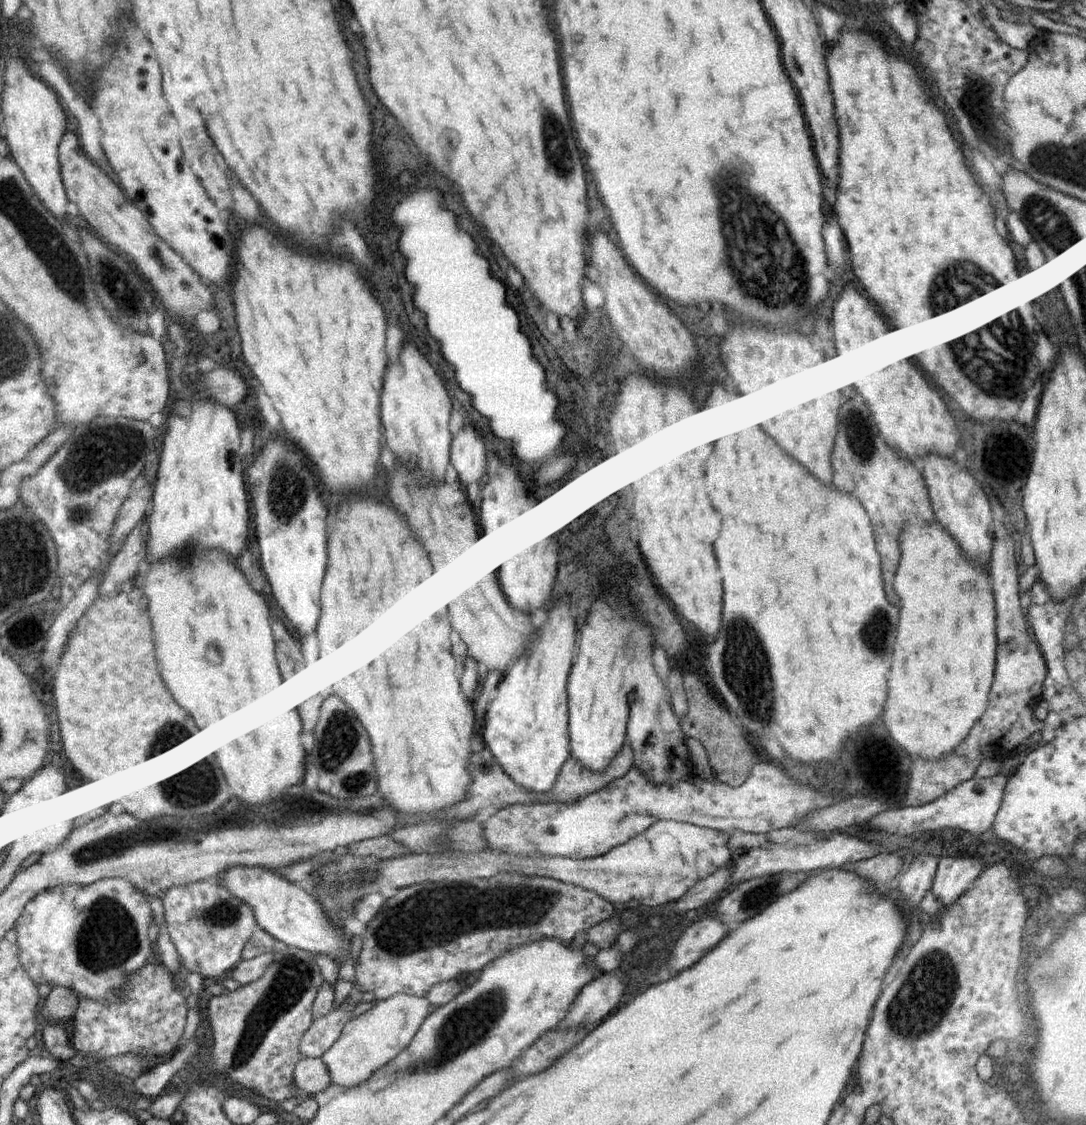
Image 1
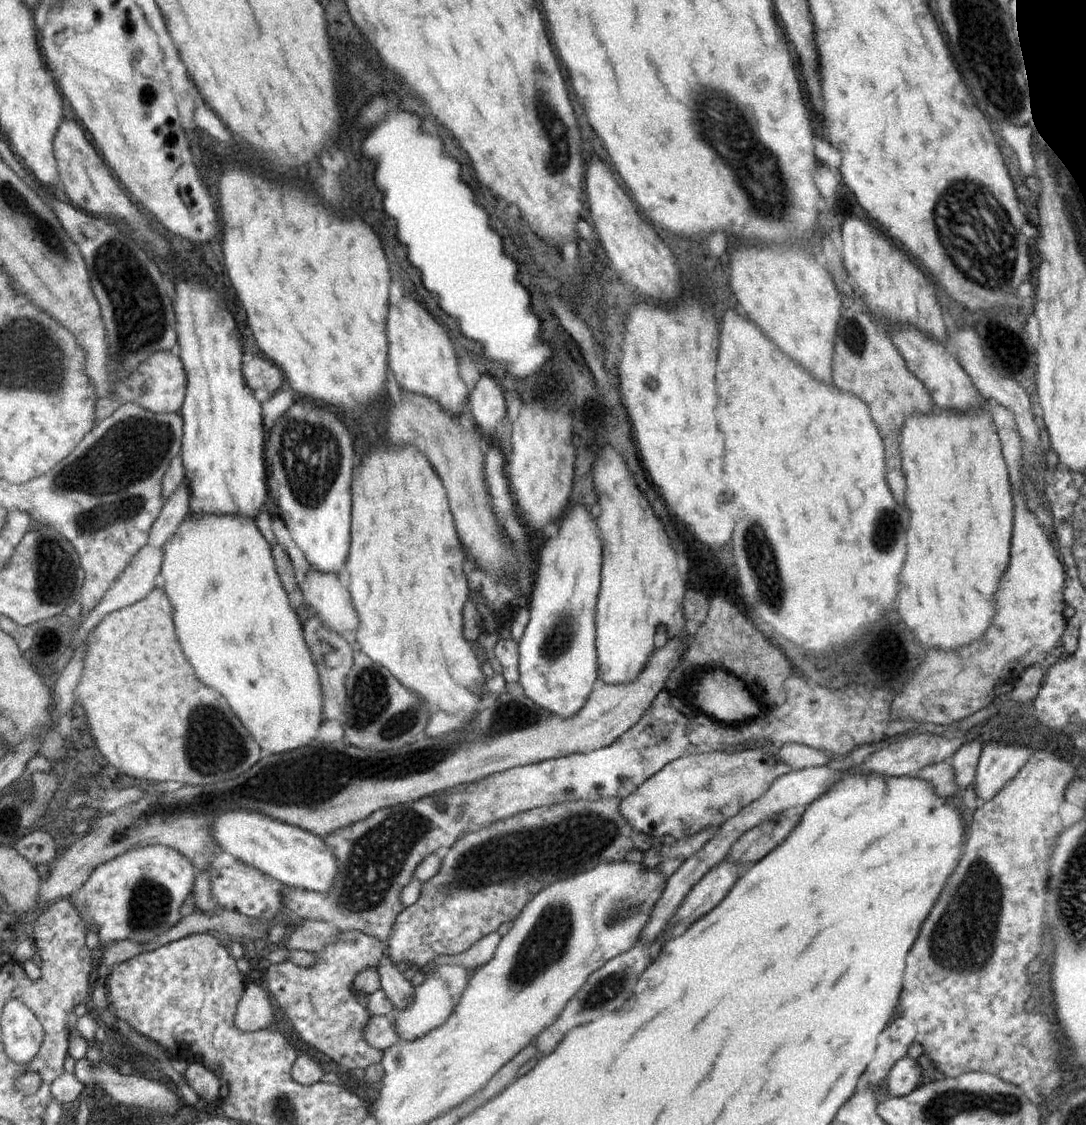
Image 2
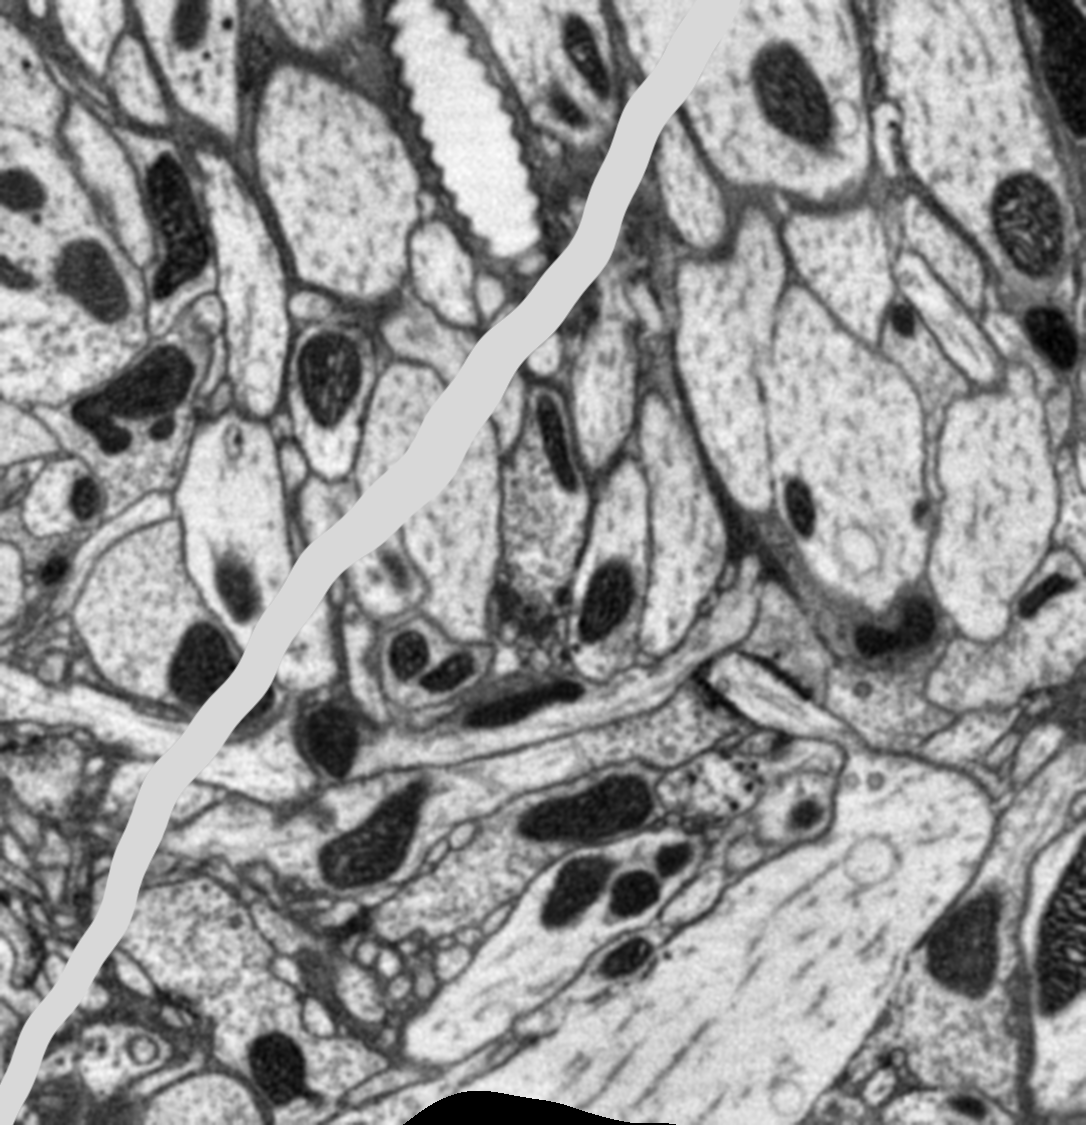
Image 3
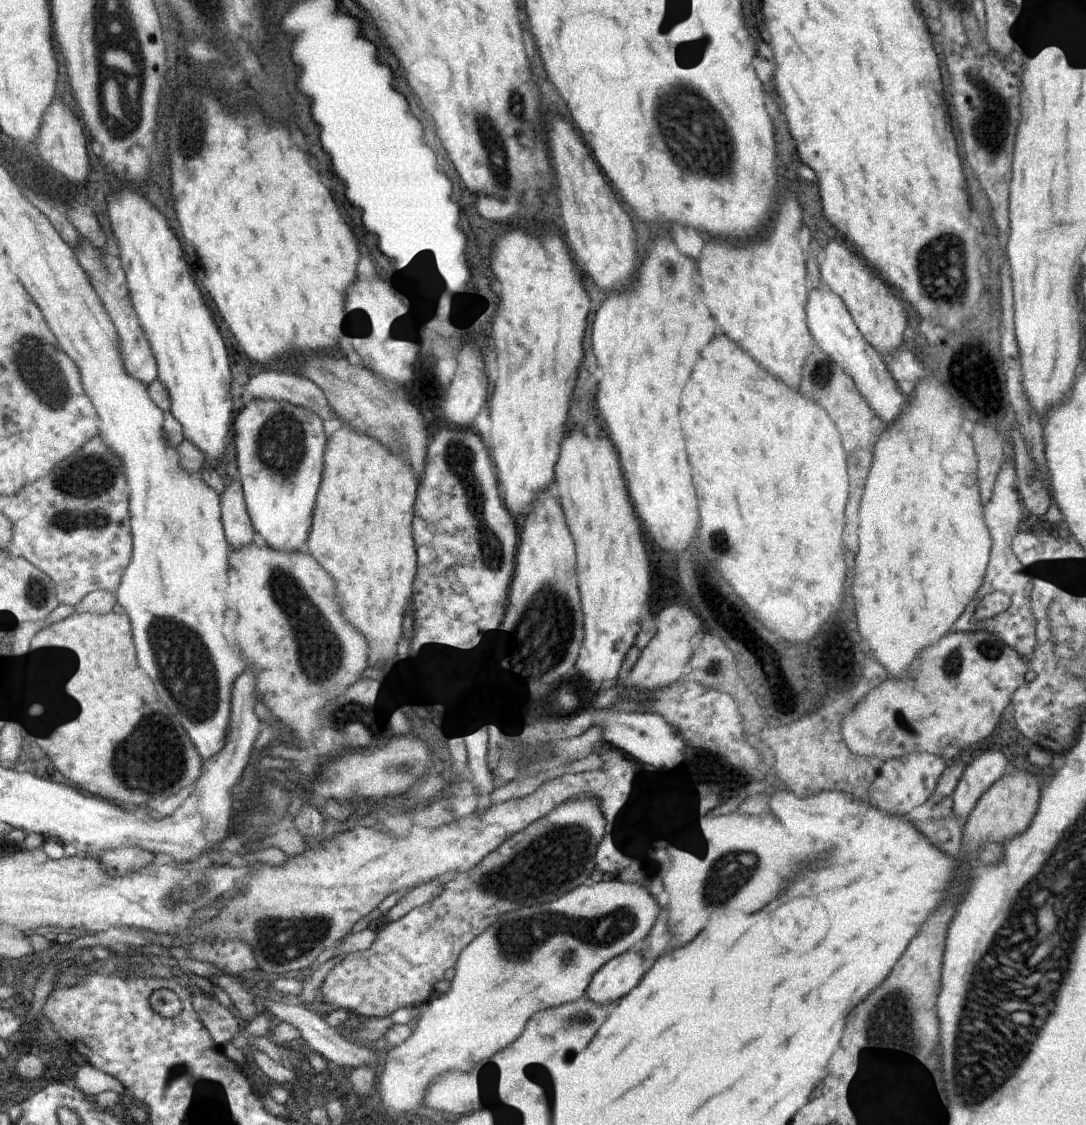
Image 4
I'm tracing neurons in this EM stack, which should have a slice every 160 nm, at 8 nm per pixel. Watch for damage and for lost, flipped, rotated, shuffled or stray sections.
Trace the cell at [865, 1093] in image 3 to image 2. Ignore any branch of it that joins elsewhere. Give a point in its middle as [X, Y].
[903, 1078]

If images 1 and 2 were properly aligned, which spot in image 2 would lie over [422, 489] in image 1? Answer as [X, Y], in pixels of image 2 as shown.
[450, 466]

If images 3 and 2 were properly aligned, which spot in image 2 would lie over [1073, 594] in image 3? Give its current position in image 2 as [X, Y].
[1032, 577]

